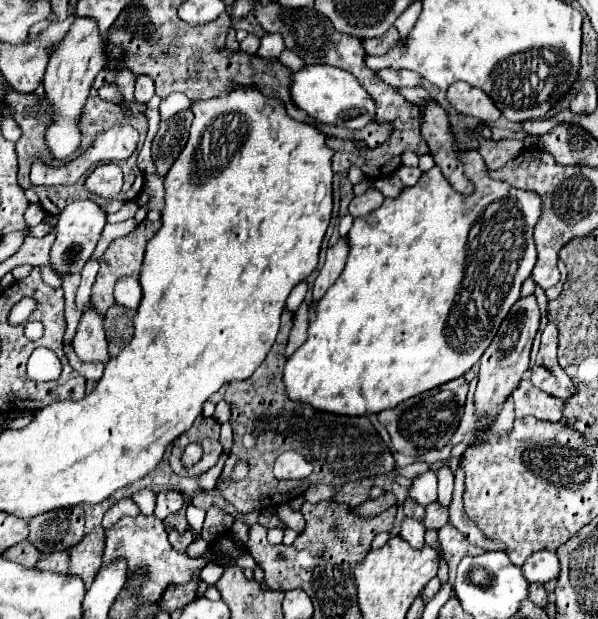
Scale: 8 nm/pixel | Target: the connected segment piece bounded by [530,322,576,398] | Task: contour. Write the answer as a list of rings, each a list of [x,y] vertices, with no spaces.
[[[550,322],[542,332],[542,344],[536,356],[536,364],[530,368],[530,374],[532,374],[530,380],[536,388],[552,396],[570,398],[576,388],[568,378],[568,374],[558,364],[556,348],[558,348],[558,328],[554,322]]]

